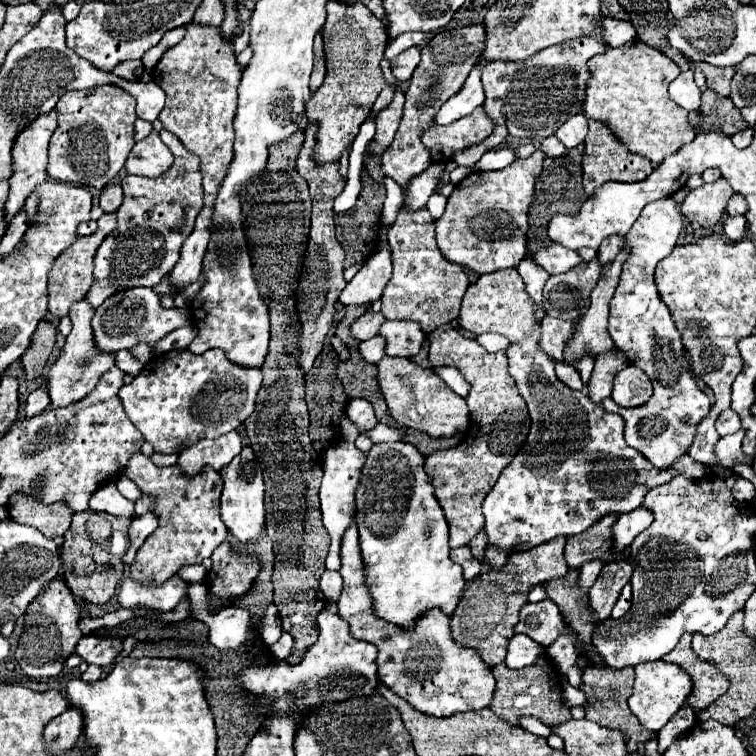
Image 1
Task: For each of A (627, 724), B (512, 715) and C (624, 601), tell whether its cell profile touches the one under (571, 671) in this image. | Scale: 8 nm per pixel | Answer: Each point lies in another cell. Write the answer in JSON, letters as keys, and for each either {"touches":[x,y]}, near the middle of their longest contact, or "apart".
{"A":{"touches":[581,680]},"B":{"touches":[554,663]},"C":"apart"}

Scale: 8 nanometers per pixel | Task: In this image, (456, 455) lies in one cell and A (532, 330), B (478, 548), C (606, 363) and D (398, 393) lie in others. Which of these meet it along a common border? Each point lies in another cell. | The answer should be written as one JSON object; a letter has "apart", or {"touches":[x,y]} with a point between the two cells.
{"A":{"touches":[524,442]},"B":{"touches":[474,537]},"C":"apart","D":{"touches":[469,416]}}

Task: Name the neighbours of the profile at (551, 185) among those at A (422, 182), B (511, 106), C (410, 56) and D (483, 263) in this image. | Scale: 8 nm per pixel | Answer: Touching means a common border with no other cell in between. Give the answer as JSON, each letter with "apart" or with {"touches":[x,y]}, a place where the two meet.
{"A":"apart","B":"apart","C":"apart","D":{"touches":[531,204]}}

